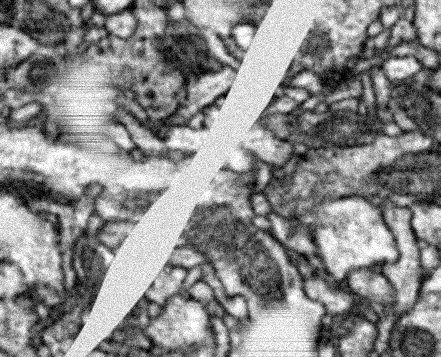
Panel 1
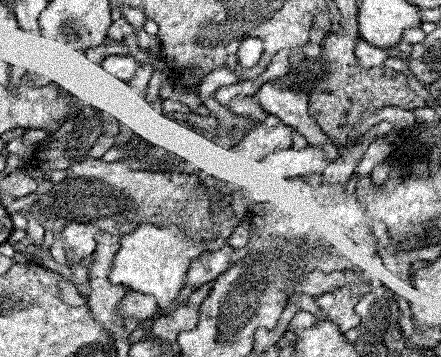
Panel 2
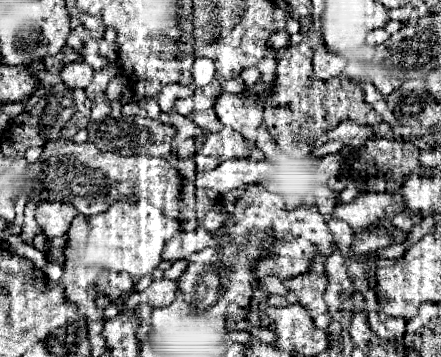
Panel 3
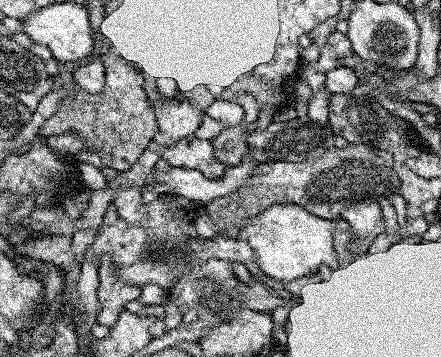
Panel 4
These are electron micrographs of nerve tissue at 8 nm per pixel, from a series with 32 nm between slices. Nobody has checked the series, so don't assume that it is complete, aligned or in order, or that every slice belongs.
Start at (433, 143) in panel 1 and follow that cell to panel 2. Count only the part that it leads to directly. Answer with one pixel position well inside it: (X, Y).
(112, 198)

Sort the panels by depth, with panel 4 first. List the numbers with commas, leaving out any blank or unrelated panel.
4, 3, 2, 1

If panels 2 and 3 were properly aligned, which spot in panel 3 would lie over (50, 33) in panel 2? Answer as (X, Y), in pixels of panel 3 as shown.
(9, 39)

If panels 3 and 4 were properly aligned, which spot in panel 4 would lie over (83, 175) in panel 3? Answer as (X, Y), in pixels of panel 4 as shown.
(337, 179)

